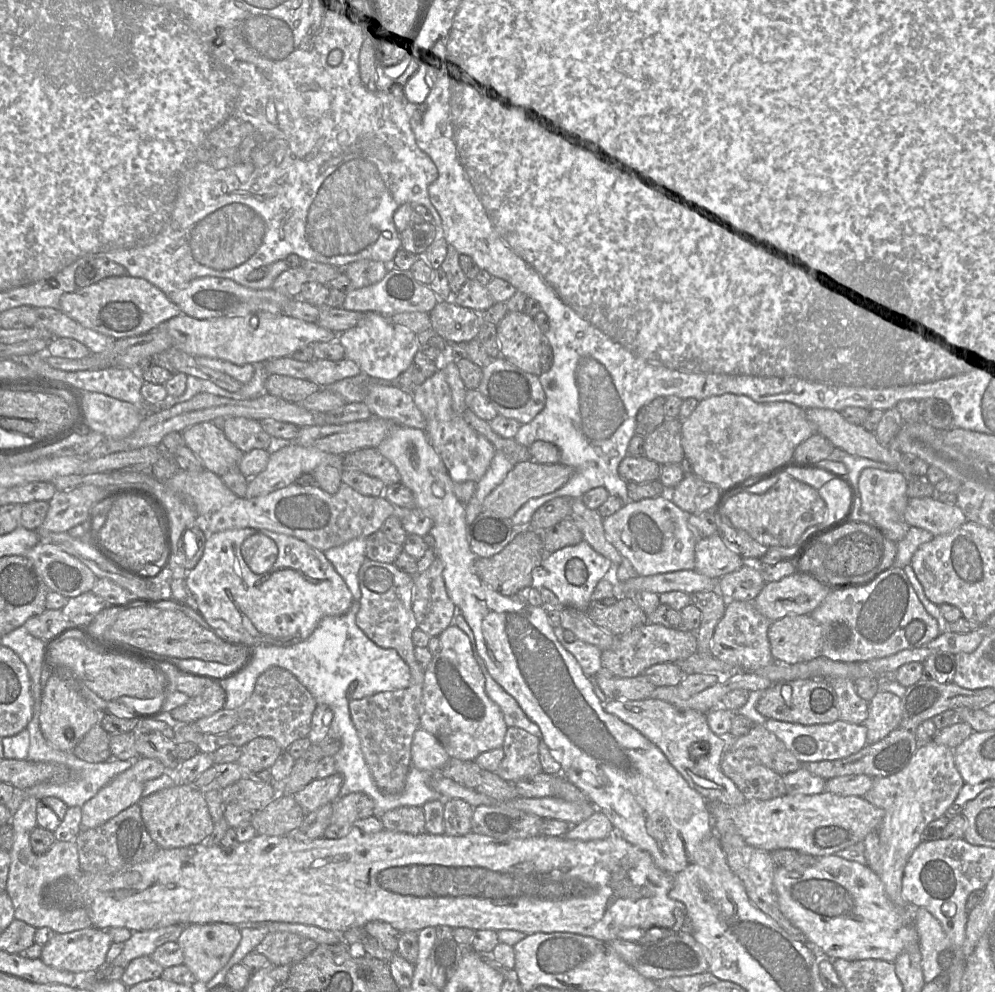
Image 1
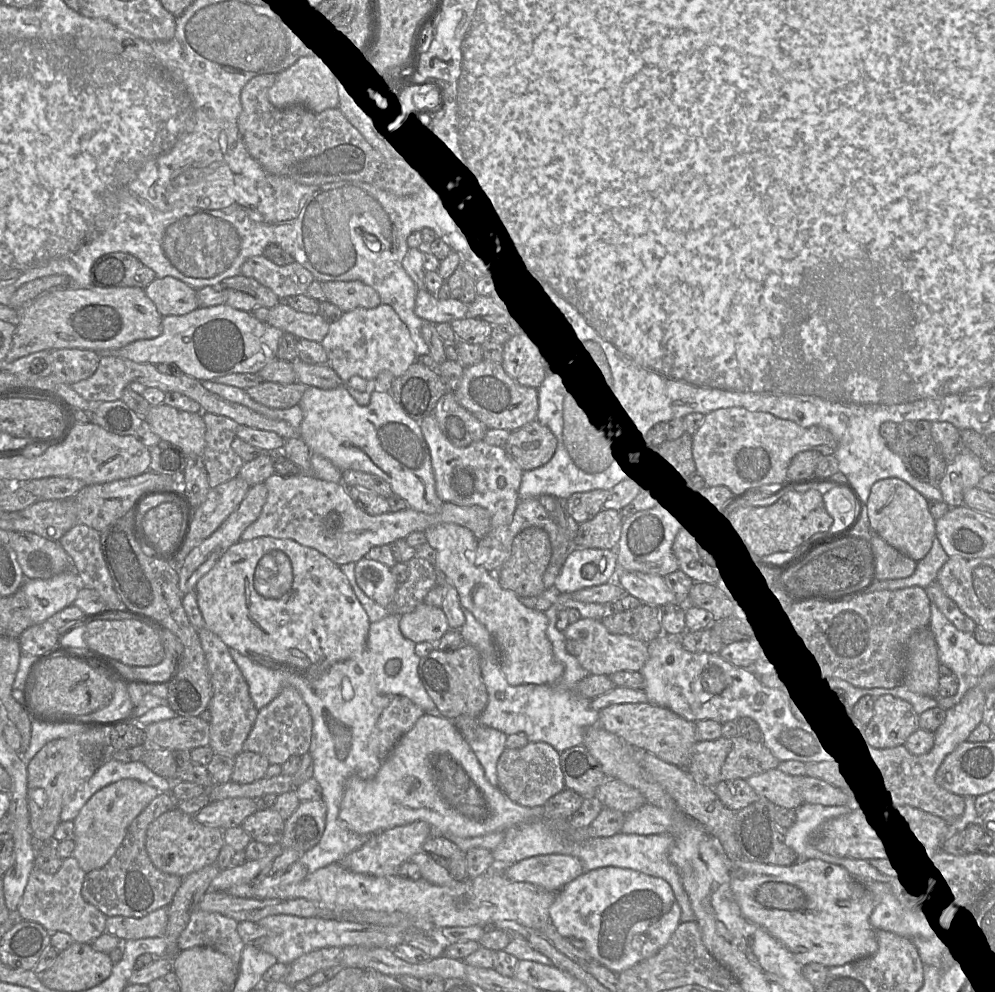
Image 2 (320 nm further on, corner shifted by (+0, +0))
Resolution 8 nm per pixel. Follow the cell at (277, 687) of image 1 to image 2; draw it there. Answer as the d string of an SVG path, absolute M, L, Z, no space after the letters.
M286 687L268 705L258 710L255 724L243 744L242 751L260 753L270 764L282 766L290 757L302 757L309 752L312 727L310 710L300 692L294 687Z

